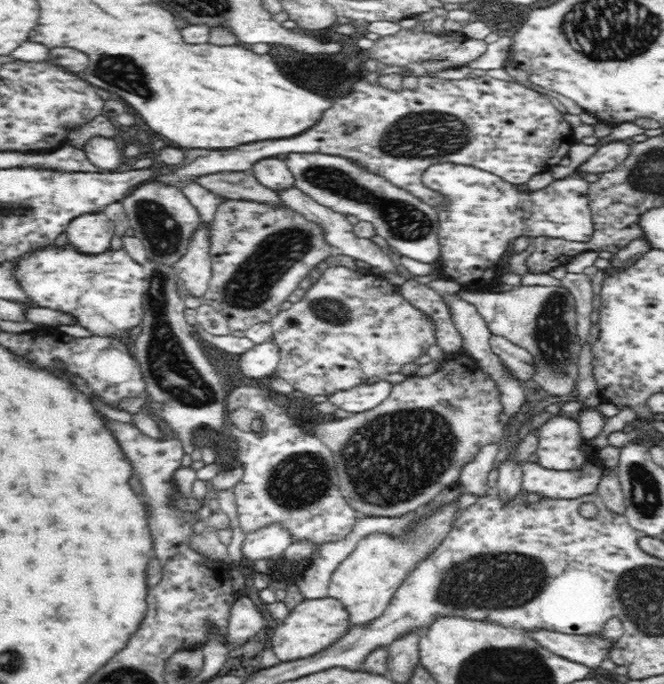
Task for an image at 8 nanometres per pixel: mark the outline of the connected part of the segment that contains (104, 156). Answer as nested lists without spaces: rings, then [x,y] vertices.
[[[94,136],[84,145],[82,150],[101,170],[116,170],[124,162],[123,150],[118,148],[118,139]]]

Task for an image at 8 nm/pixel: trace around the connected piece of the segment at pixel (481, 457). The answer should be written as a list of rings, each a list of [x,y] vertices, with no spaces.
[[[502,443],[487,444],[480,449],[472,462],[462,467],[459,482],[463,493],[472,494],[474,498],[486,497],[494,493],[494,488],[488,485],[490,470],[497,468],[496,454]]]

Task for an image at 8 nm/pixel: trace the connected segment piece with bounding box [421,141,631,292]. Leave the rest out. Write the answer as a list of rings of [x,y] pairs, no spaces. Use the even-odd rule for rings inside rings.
[[[606,142],[572,174],[537,191],[520,191],[515,184],[472,166],[448,162],[429,166],[421,174],[421,181],[431,193],[444,197],[444,204],[436,208],[442,279],[455,281],[470,291],[484,292],[499,280],[497,271],[511,254],[515,238],[548,236],[588,242],[593,233],[592,214],[585,193],[587,185],[581,175],[614,170],[628,154],[631,154],[631,146],[626,142]]]

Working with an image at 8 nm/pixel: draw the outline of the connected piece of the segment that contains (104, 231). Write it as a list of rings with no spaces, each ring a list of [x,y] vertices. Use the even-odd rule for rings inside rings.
[[[104,212],[84,214],[75,219],[65,232],[69,245],[74,250],[92,257],[108,253],[112,238],[116,234],[114,222]]]

